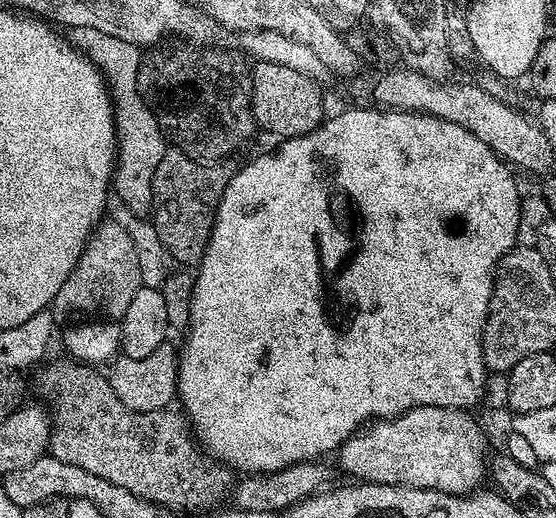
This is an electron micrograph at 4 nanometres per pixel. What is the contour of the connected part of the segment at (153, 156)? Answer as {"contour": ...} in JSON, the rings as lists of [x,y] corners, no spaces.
{"contour":[[[78,26],[72,34],[72,45],[104,73],[113,99],[113,117],[117,124],[117,161],[113,168],[112,189],[131,213],[148,215],[153,208],[155,168],[159,168],[159,160],[163,160],[167,139],[161,133],[157,117],[142,98],[137,85],[142,47],[127,44],[127,40],[119,40],[115,36],[107,36],[107,32],[99,32],[95,28]]]}

